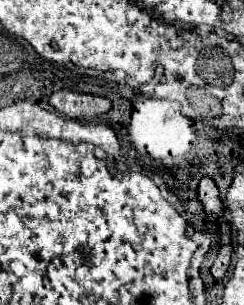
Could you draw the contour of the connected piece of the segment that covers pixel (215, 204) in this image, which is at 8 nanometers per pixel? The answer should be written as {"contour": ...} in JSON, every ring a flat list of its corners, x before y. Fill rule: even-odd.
{"contour":[[203,177,197,191,199,191,199,199,201,199,207,215,223,215,225,213,225,207,223,207,223,203,219,199,217,185,213,183,211,177]]}

